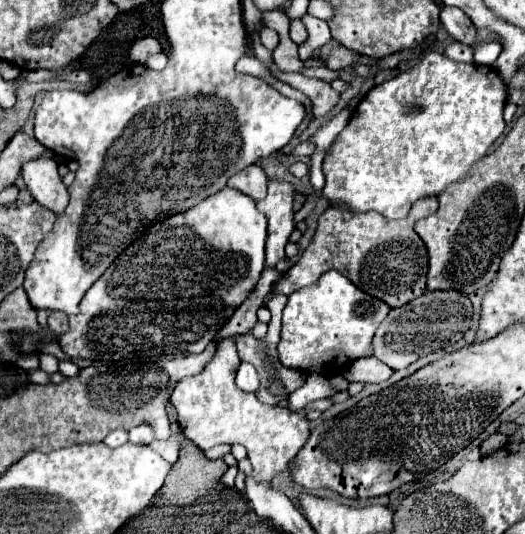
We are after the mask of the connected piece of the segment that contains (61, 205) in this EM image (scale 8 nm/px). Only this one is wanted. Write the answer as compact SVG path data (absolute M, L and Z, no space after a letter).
M36 158L22 164L20 170L34 200L60 214L68 204L68 190L58 176L58 164L52 158Z

